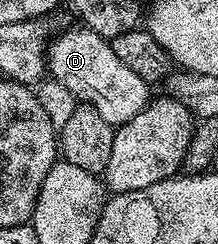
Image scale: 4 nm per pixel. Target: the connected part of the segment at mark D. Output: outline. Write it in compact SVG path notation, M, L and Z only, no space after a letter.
M78 27L78 29L69 29L66 33L59 34L57 42L55 41L56 37L47 49L48 76L50 78L53 76L67 92L81 97L77 99L84 99L94 109L97 109L99 115L103 115L103 119L107 119L109 125L116 127L127 123L127 119L135 119L135 115L139 115L139 111L143 111L149 104L151 100L150 82L139 79L139 75L135 75L135 71L131 71L131 67L127 67L127 63L123 63L119 55L115 55L112 44L106 38L90 29Z

